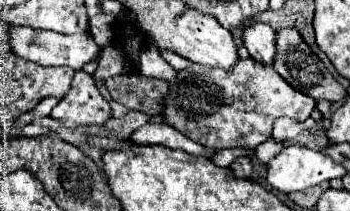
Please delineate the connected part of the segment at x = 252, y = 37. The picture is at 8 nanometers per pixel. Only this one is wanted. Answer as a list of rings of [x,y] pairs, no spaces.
[[[261,22],[249,24],[241,32],[241,40],[253,60],[259,60],[271,66],[271,60],[275,56],[275,30],[271,26]]]

